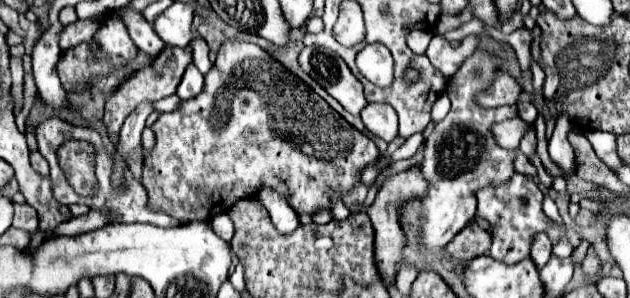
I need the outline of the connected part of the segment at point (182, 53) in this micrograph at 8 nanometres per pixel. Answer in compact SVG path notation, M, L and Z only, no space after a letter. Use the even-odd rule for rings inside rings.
M167 46L167 48L157 56L157 60L155 60L151 66L135 72L125 84L121 84L121 88L119 88L113 96L107 98L107 106L105 106L105 118L103 118L103 120L105 120L107 128L109 128L109 134L111 134L111 136L117 136L119 130L121 130L121 126L123 126L123 120L125 120L141 102L145 102L145 100L161 100L161 98L165 98L165 96L175 94L175 90L177 90L177 86L179 86L179 82L181 82L181 76L183 76L183 72L185 72L185 68L187 68L187 64L189 64L191 60L193 60L193 58L191 58L191 48Z

